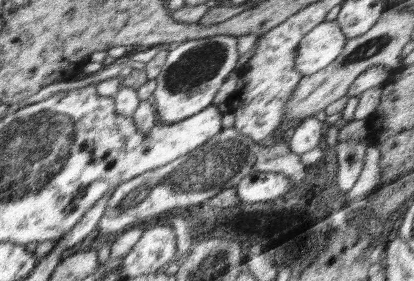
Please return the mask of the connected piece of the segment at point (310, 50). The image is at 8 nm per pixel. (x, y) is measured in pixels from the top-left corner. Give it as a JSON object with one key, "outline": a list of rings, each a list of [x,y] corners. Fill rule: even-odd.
{"outline":[[[336,20],[323,21],[312,28],[297,45],[295,70],[312,75],[332,63],[344,49],[347,37]]]}

